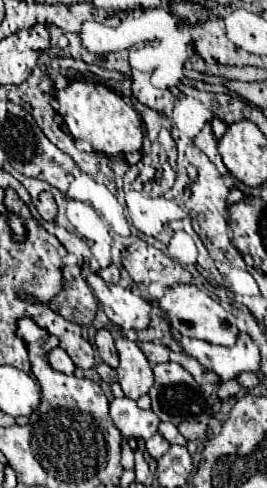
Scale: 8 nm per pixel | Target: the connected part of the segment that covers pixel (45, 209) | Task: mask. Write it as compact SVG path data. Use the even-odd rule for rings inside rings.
M42 192L42 194L38 196L36 210L38 210L38 214L40 214L44 220L52 222L52 220L56 218L56 202L54 202L54 196L52 196L50 192Z

